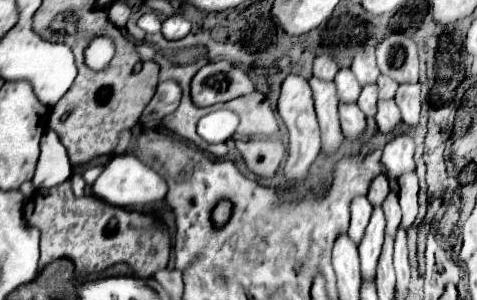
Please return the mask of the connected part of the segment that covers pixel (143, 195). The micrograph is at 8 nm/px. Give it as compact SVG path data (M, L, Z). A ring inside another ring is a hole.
M115 156L105 166L103 174L95 180L93 192L95 192L95 196L103 198L105 202L109 202L113 206L145 206L145 204L153 204L153 202L159 202L159 200L165 198L167 182L165 182L163 176L159 176L149 166L141 164L137 158L133 158L133 156Z

